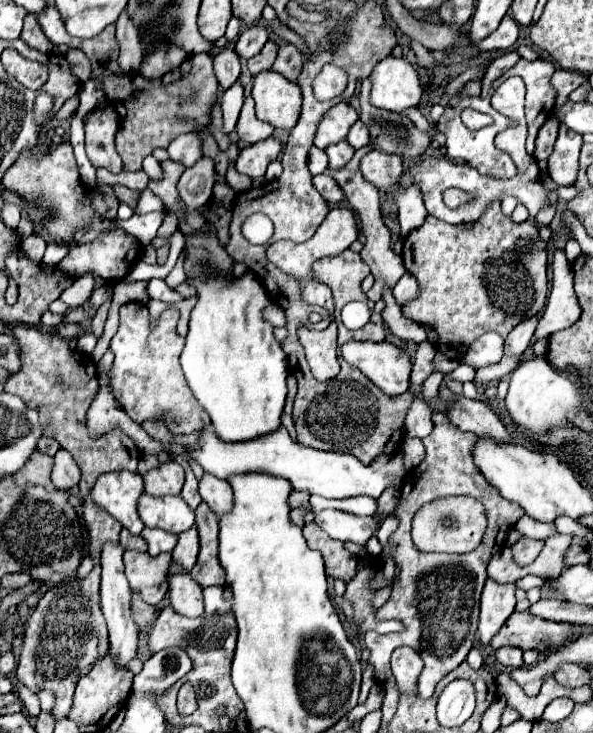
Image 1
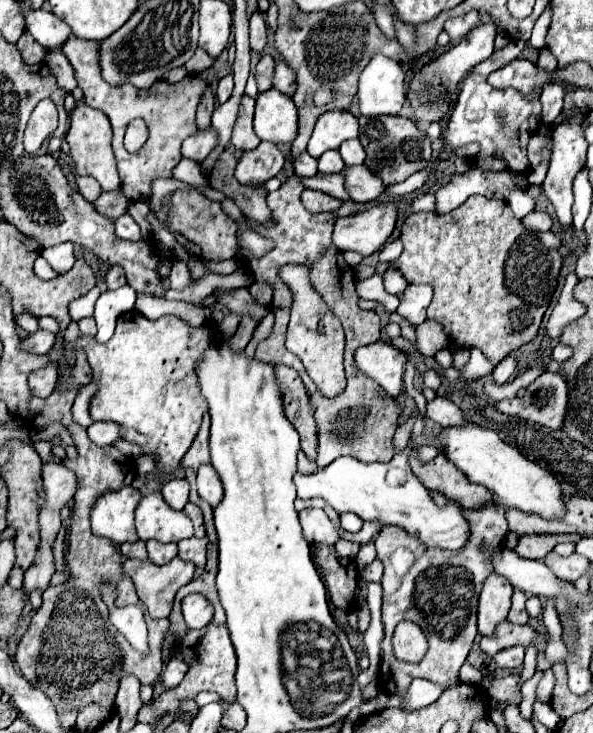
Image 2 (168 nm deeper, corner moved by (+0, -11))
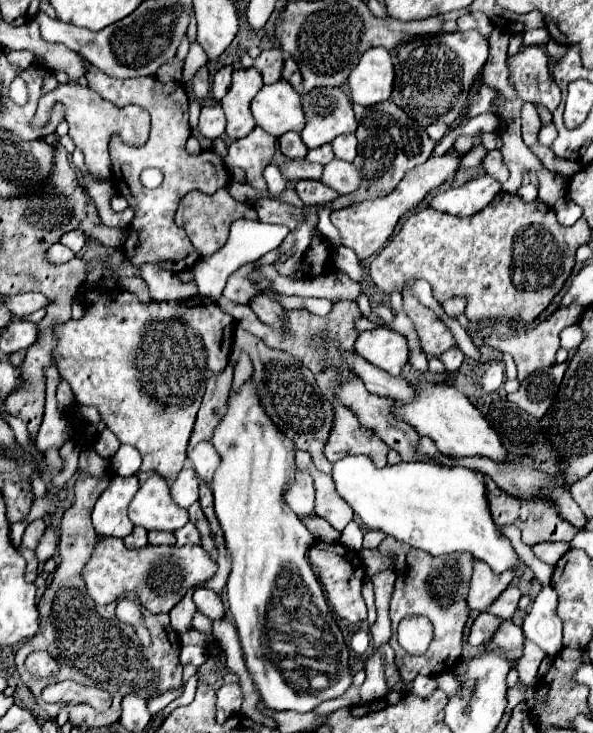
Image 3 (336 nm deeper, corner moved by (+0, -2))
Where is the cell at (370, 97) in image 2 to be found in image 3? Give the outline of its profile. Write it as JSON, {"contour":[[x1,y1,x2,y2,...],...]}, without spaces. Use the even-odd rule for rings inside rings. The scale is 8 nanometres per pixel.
{"contour":[[373,47,363,53,349,79,351,99,363,107,389,99,393,91,393,61,385,47]]}

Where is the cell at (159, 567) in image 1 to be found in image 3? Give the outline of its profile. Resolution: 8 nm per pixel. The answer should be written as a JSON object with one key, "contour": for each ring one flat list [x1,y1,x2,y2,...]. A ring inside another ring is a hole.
{"contour":[[103,537,95,543,93,555,81,571,87,593,97,605,117,601,127,593,137,593,141,605,153,615,169,613,189,589,207,583,217,573,215,559,199,545,145,545,141,549,127,549,123,539]]}

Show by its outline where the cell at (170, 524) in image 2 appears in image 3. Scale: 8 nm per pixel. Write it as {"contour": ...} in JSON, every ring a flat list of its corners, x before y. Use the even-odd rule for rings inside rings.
{"contour":[[153,473,131,499,129,519,133,525,141,525,147,531,177,531,189,521,187,509,175,505,167,481,157,473]]}

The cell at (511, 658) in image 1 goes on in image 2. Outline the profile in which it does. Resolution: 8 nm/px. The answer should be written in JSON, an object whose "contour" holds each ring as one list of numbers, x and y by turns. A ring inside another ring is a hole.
{"contour":[[513,646,513,648,505,648,505,650,497,652,493,656,493,660,497,662,499,668,515,670,515,668,523,666,523,656,525,656,525,648,523,646]]}

